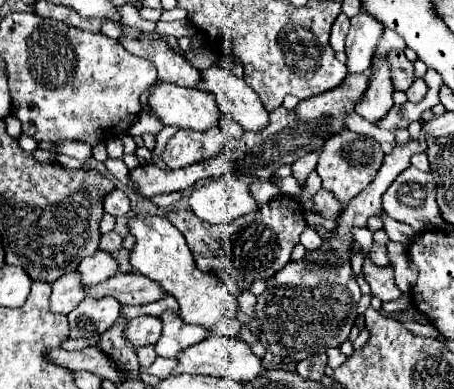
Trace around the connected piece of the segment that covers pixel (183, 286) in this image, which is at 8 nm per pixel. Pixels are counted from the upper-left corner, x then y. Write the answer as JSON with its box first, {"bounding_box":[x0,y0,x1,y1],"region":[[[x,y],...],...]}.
{"bounding_box":[127,213,237,329],"region":[[[137,213],[129,219],[127,231],[135,237],[135,245],[131,251],[131,267],[133,271],[157,281],[169,295],[179,301],[179,315],[185,323],[201,325],[205,329],[213,329],[219,321],[231,319],[237,315],[237,299],[231,297],[227,287],[219,283],[213,275],[203,273],[195,267],[193,255],[187,247],[185,237],[163,217],[155,217],[149,213]]]}

